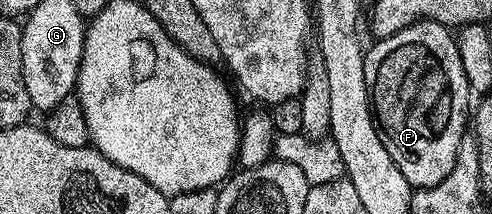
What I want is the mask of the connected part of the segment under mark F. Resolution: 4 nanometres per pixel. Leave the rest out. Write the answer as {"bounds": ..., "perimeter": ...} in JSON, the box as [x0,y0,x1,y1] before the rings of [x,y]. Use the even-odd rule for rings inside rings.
{"bounds":[364,20,470,189],"perimeter":[[[419,20],[390,38],[376,40],[373,45],[364,57],[364,73],[382,146],[386,146],[398,170],[402,170],[402,178],[406,178],[413,189],[434,187],[453,170],[463,138],[470,128],[470,89],[466,70],[462,70],[462,58],[458,58],[456,37],[445,24]]]}

